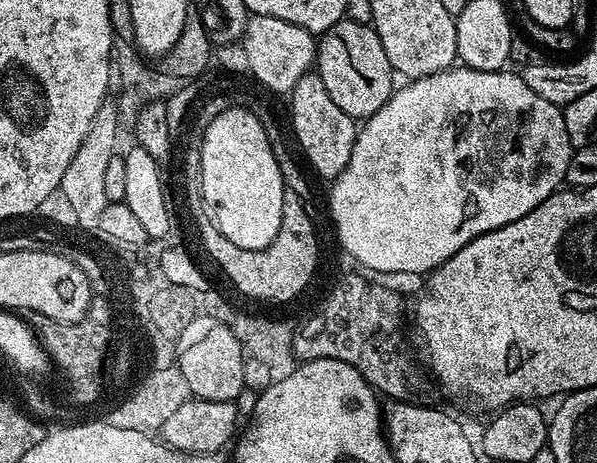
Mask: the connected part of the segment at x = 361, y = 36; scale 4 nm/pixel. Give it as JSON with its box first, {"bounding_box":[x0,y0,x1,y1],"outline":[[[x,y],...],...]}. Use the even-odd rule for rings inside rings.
{"bounding_box":[315,17,395,121],"outline":[[[348,17],[341,19],[320,36],[317,45],[315,73],[327,85],[335,105],[353,119],[364,121],[371,118],[389,100],[395,90],[395,72],[383,53],[383,41],[367,23],[356,23]]]}

